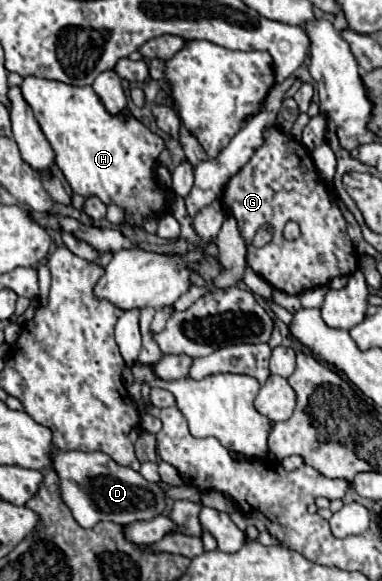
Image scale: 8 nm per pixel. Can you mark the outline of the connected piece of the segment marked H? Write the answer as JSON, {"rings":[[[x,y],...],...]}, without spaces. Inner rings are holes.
{"rings":[[[25,77],[21,91],[25,101],[31,105],[35,119],[39,121],[47,141],[55,151],[55,165],[63,171],[73,193],[79,193],[85,197],[95,195],[105,205],[111,205],[111,203],[117,205],[125,213],[123,225],[129,225],[129,227],[141,227],[141,223],[147,217],[159,219],[167,215],[173,201],[173,191],[159,185],[153,175],[157,157],[165,149],[165,141],[153,131],[149,131],[141,121],[137,121],[129,109],[113,115],[105,109],[101,97],[91,87],[73,87],[61,81],[49,81],[39,77]]]}

